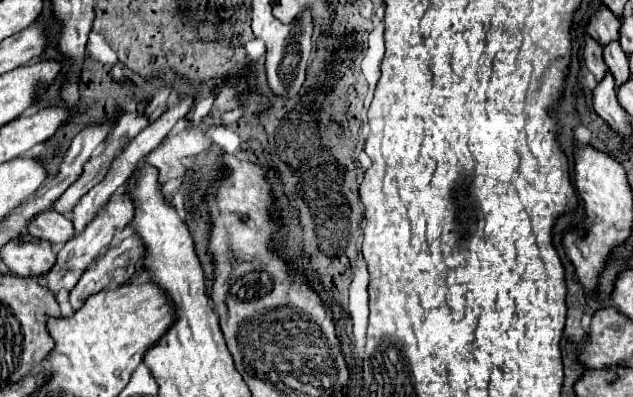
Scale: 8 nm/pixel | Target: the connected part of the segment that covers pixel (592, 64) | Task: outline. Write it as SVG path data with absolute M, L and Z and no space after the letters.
M587 35L587 45L585 45L585 65L587 69L595 75L595 81L599 83L605 73L607 73L607 63L603 61L603 49Z

